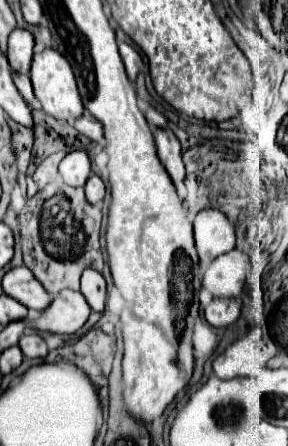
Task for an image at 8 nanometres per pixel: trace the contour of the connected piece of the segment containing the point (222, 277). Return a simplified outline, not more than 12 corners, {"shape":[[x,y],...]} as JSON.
{"shape":[[240,250],[206,268],[202,288],[214,298],[238,298],[248,276]]}

